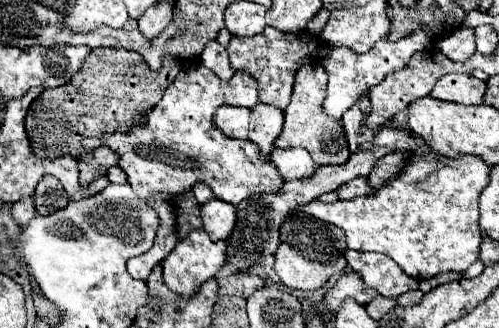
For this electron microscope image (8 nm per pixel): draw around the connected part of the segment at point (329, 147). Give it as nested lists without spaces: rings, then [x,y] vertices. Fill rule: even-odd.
[[[304,64],[296,72],[294,80],[294,94],[290,104],[284,110],[284,128],[276,142],[280,148],[306,148],[312,156],[312,160],[320,164],[344,164],[350,156],[348,140],[344,138],[344,126],[342,122],[332,122],[328,114],[324,114],[324,98],[326,98],[326,80],[328,74],[320,64]]]

